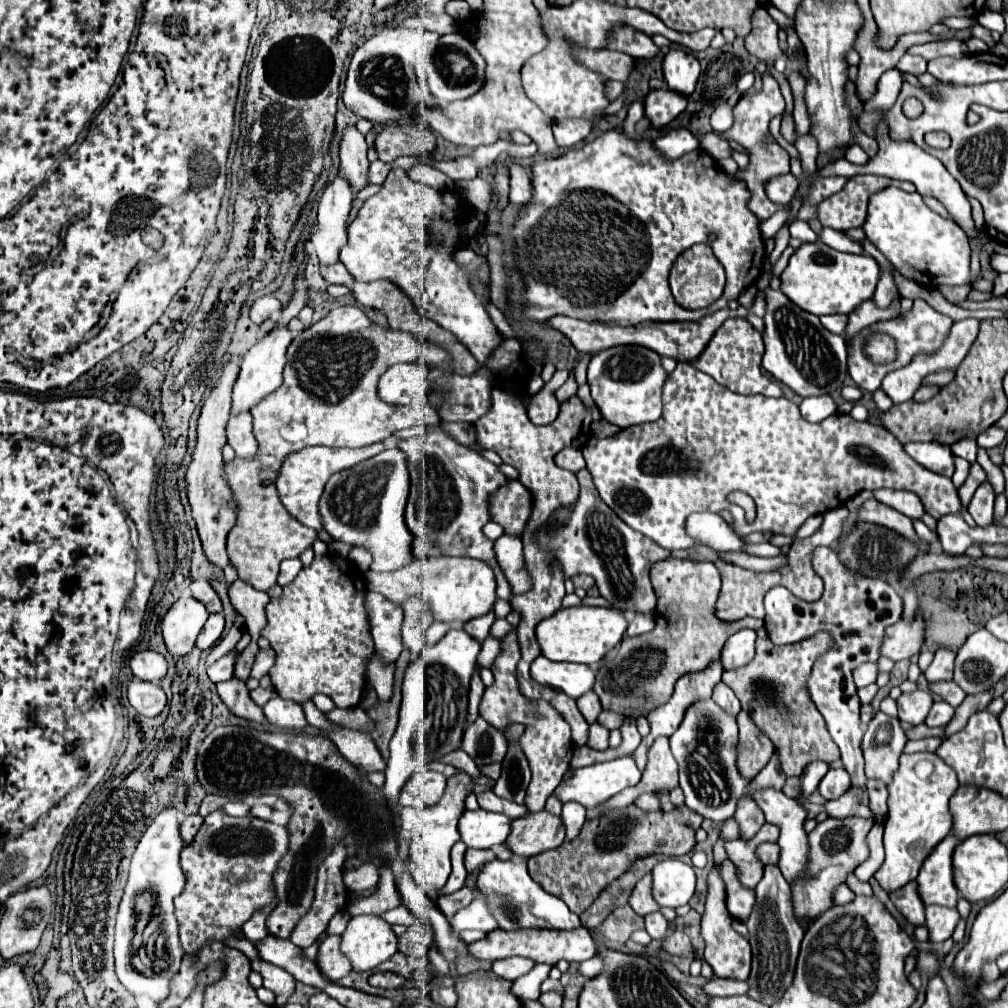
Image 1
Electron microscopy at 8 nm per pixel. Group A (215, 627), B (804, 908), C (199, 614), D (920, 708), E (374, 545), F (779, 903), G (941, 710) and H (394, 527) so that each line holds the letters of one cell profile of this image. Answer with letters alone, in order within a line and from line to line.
A
B
C
D
E H
F
G

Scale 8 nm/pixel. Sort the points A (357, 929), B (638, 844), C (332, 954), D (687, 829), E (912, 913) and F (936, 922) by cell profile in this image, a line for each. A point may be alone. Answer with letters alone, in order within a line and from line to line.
A
B D
C
E
F

